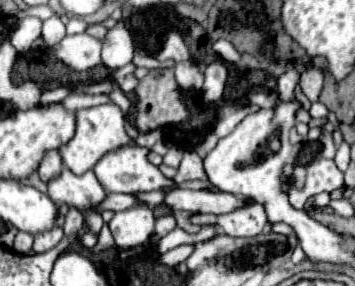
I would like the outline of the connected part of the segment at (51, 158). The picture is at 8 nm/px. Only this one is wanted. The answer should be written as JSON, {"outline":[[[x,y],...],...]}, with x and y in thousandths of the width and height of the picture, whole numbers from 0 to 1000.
{"outline":[[[163,524],[124,531],[124,552],[118,552],[113,580],[107,580],[113,629],[118,629],[118,636],[135,636],[135,629],[158,622],[169,601],[175,601],[175,552],[169,552],[169,531],[163,531]]]}

